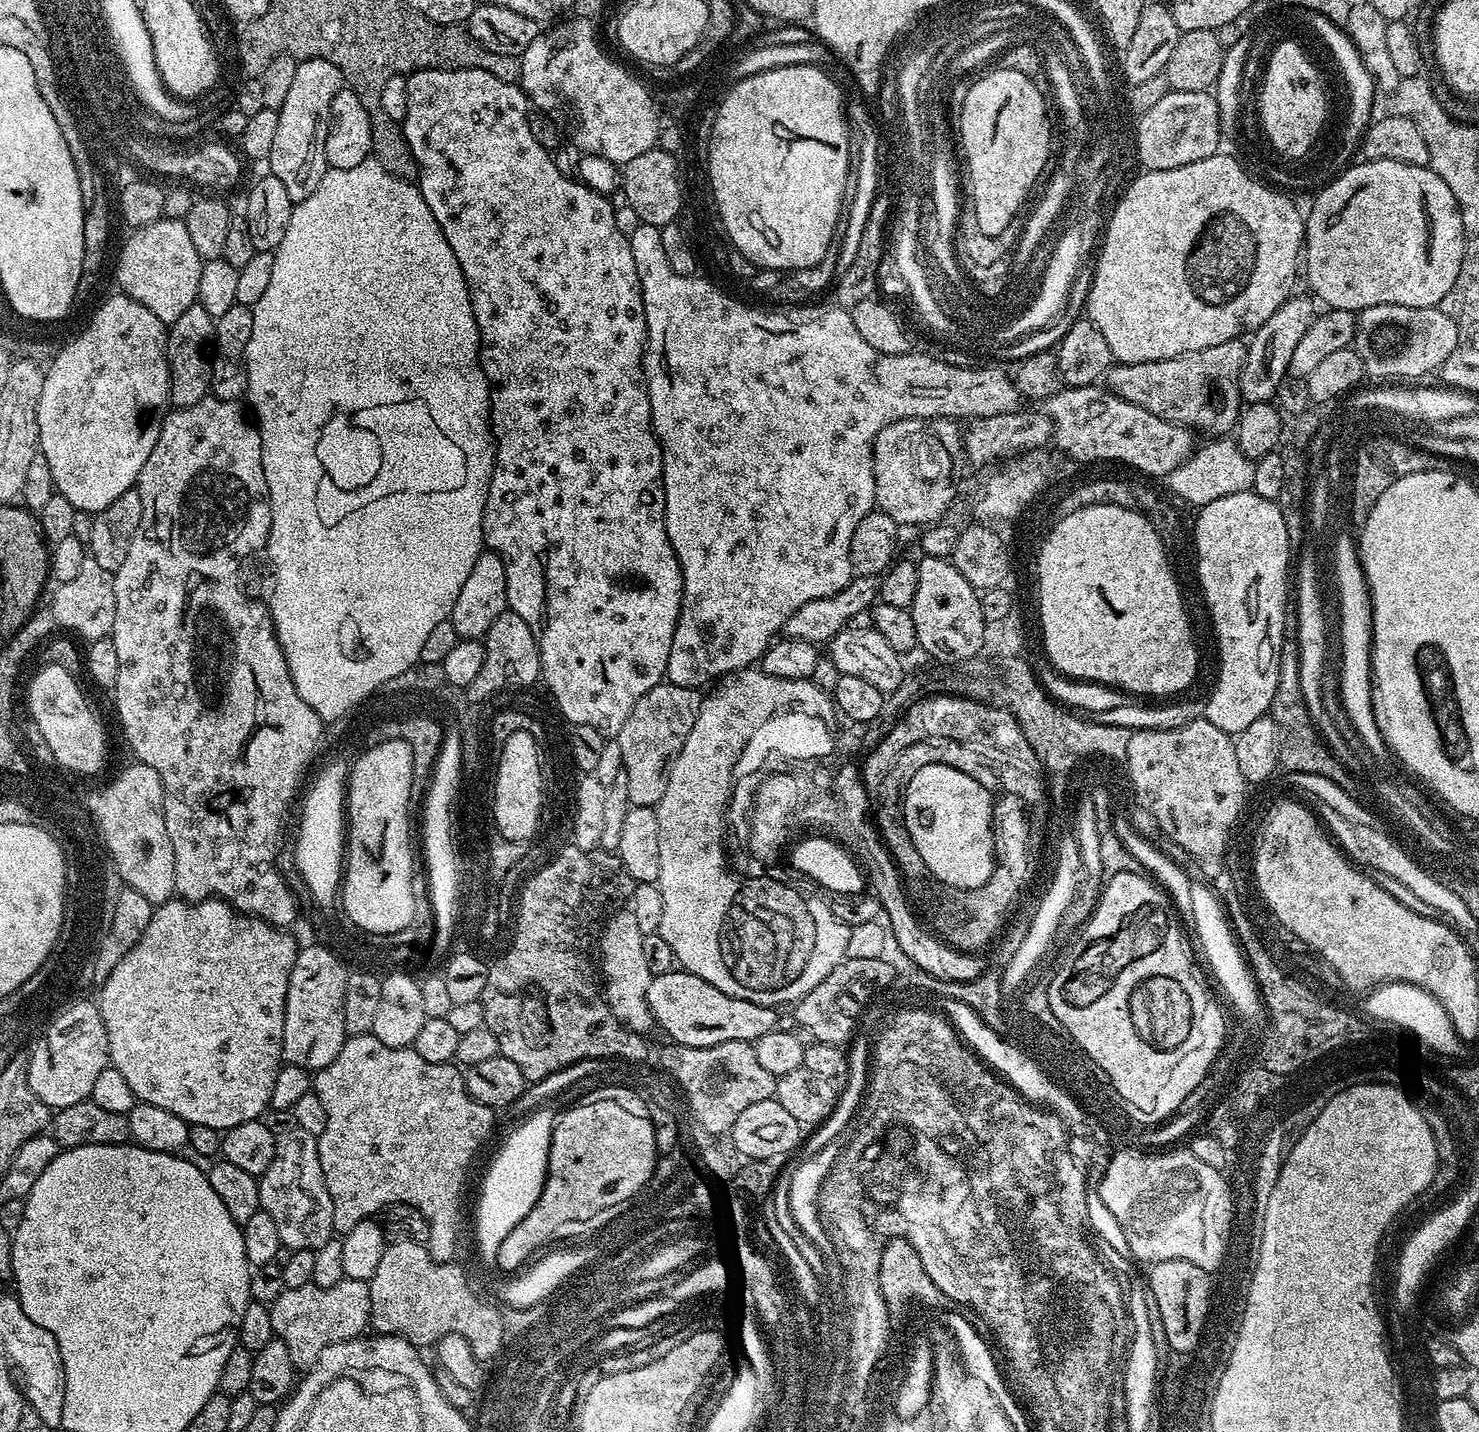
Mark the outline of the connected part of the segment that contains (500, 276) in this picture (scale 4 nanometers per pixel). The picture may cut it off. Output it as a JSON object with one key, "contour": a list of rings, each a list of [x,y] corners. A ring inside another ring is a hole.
{"contour":[[[427,68],[421,72],[411,73],[407,80],[408,105],[404,108],[404,120],[402,119],[404,137],[410,146],[412,156],[416,160],[418,187],[422,198],[426,198],[426,206],[430,206],[434,218],[438,218],[438,226],[442,226],[442,234],[446,234],[446,242],[450,242],[450,246],[454,250],[454,258],[458,258],[458,266],[462,266],[464,271],[466,286],[476,319],[475,331],[480,337],[480,365],[484,368],[484,373],[490,385],[490,419],[496,445],[496,463],[492,465],[492,481],[488,487],[488,497],[482,518],[484,543],[491,551],[496,552],[502,558],[502,562],[506,566],[508,608],[517,612],[522,618],[522,622],[526,622],[526,626],[530,626],[540,651],[540,671],[543,683],[548,683],[548,688],[552,691],[552,696],[556,699],[556,704],[560,707],[561,714],[567,719],[567,723],[569,725],[592,726],[600,731],[605,738],[616,738],[619,730],[622,729],[622,724],[629,717],[630,710],[633,710],[634,704],[647,691],[658,686],[665,679],[668,671],[668,659],[670,658],[670,646],[674,638],[676,623],[680,617],[680,606],[684,599],[682,570],[678,558],[674,554],[674,546],[670,546],[670,538],[666,534],[666,522],[664,521],[664,463],[662,462],[660,440],[656,436],[656,431],[652,428],[652,411],[650,410],[648,386],[644,375],[644,353],[648,343],[648,327],[644,317],[642,286],[638,282],[638,270],[634,270],[634,254],[630,254],[630,242],[625,229],[620,229],[620,224],[616,221],[618,212],[612,207],[611,199],[607,195],[588,188],[579,179],[571,176],[571,180],[570,177],[564,176],[563,170],[552,161],[551,154],[540,145],[539,138],[532,133],[532,128],[528,125],[530,101],[524,95],[524,90],[519,84],[502,82],[502,78],[494,78],[494,74],[490,74],[481,68],[463,68],[462,70],[430,70]]]}

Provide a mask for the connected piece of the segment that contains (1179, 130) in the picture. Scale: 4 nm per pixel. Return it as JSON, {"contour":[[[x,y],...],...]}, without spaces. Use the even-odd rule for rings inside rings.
{"contour":[[[1169,90],[1164,97],[1158,99],[1154,105],[1147,110],[1148,116],[1140,128],[1140,155],[1144,157],[1147,164],[1155,168],[1168,168],[1176,164],[1191,162],[1202,162],[1202,158],[1210,158],[1221,151],[1219,110],[1216,100],[1211,91],[1207,92],[1173,92]]]}

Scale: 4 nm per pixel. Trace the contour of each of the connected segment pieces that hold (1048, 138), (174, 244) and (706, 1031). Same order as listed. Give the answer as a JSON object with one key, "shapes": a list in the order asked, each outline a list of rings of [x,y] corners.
{"shapes":[[[[988,70],[985,76],[980,76],[976,81],[967,85],[967,94],[964,101],[960,102],[958,107],[958,115],[960,114],[960,140],[958,136],[958,144],[964,147],[964,160],[968,163],[968,180],[966,188],[972,191],[972,208],[971,215],[976,216],[979,229],[982,234],[987,236],[998,236],[1002,233],[1004,225],[1009,223],[1012,212],[1016,209],[1016,203],[1022,201],[1025,197],[1025,189],[1031,184],[1032,179],[1045,175],[1048,164],[1048,151],[1054,148],[1054,128],[1052,132],[1052,124],[1048,121],[1048,108],[1044,105],[1044,96],[1040,93],[1040,88],[1036,85],[1037,81],[1033,77],[1026,74],[1018,74],[1018,70]]],[[[161,218],[154,220],[144,227],[137,227],[133,236],[120,248],[120,257],[116,260],[116,280],[120,283],[119,291],[130,297],[134,302],[146,306],[154,318],[158,318],[165,326],[178,322],[184,311],[197,303],[198,281],[202,279],[202,266],[198,250],[194,250],[194,242],[190,242],[190,230],[186,230],[183,219],[167,220]]],[[[683,970],[653,975],[648,992],[648,1011],[658,1028],[660,1024],[661,1030],[676,1046],[683,1047],[712,1047],[735,1040],[755,1042],[777,1027],[775,1007],[722,994],[722,990],[710,982]]]]}

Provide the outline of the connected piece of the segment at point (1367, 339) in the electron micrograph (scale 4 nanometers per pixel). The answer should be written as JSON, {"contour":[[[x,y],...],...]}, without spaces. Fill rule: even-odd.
{"contour":[[[1370,306],[1363,308],[1356,318],[1356,339],[1354,347],[1362,358],[1365,373],[1369,376],[1381,376],[1397,382],[1412,382],[1415,376],[1424,376],[1427,372],[1440,370],[1446,358],[1458,346],[1458,326],[1442,312],[1439,306],[1434,308],[1415,308],[1414,306]]]}

